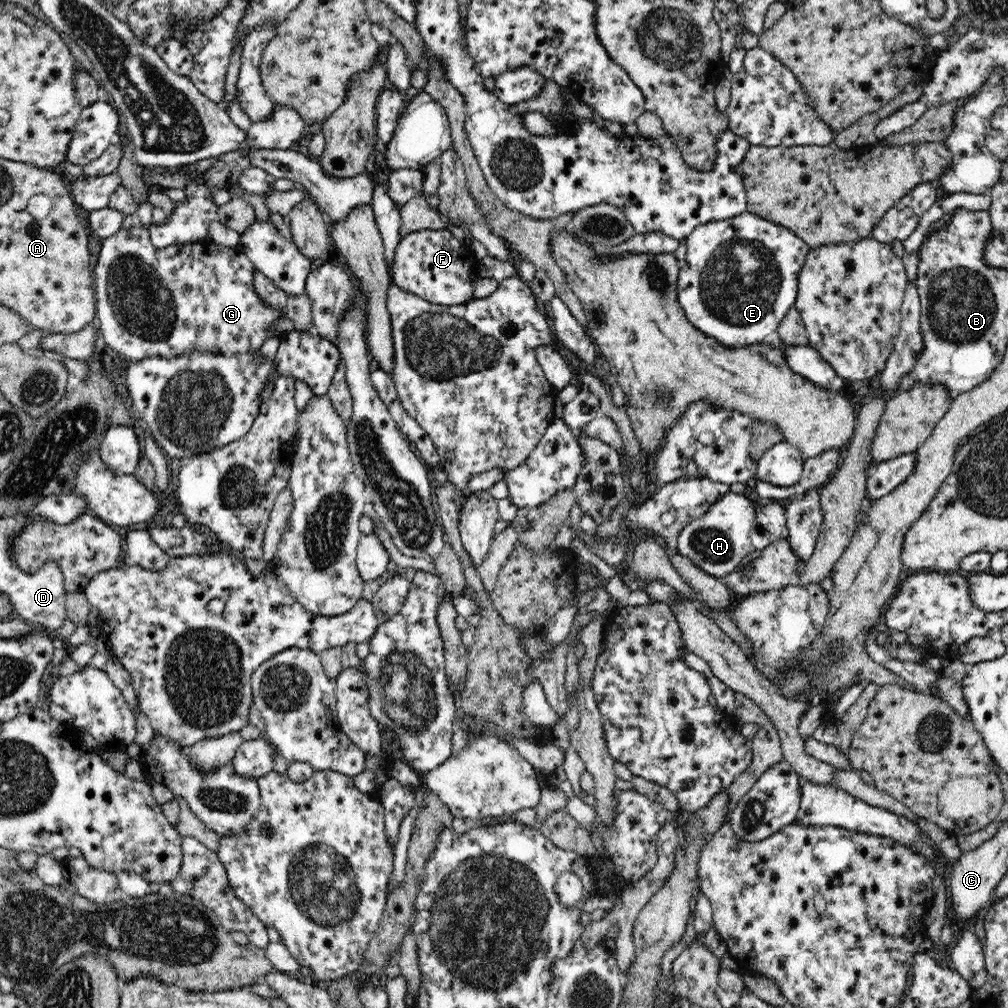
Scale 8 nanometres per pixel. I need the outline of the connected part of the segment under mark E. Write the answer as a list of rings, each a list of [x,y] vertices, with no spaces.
[[[750,211],[743,212],[728,220],[717,220],[697,226],[688,236],[682,240],[687,246],[687,253],[684,262],[681,264],[678,273],[678,295],[679,305],[683,308],[688,322],[698,331],[714,339],[724,348],[746,348],[747,346],[764,343],[764,338],[772,332],[776,332],[779,322],[783,319],[786,311],[795,306],[795,300],[798,295],[798,277],[800,269],[804,264],[806,255],[811,249],[799,236],[796,236],[788,228],[781,227],[768,220],[752,214]]]

